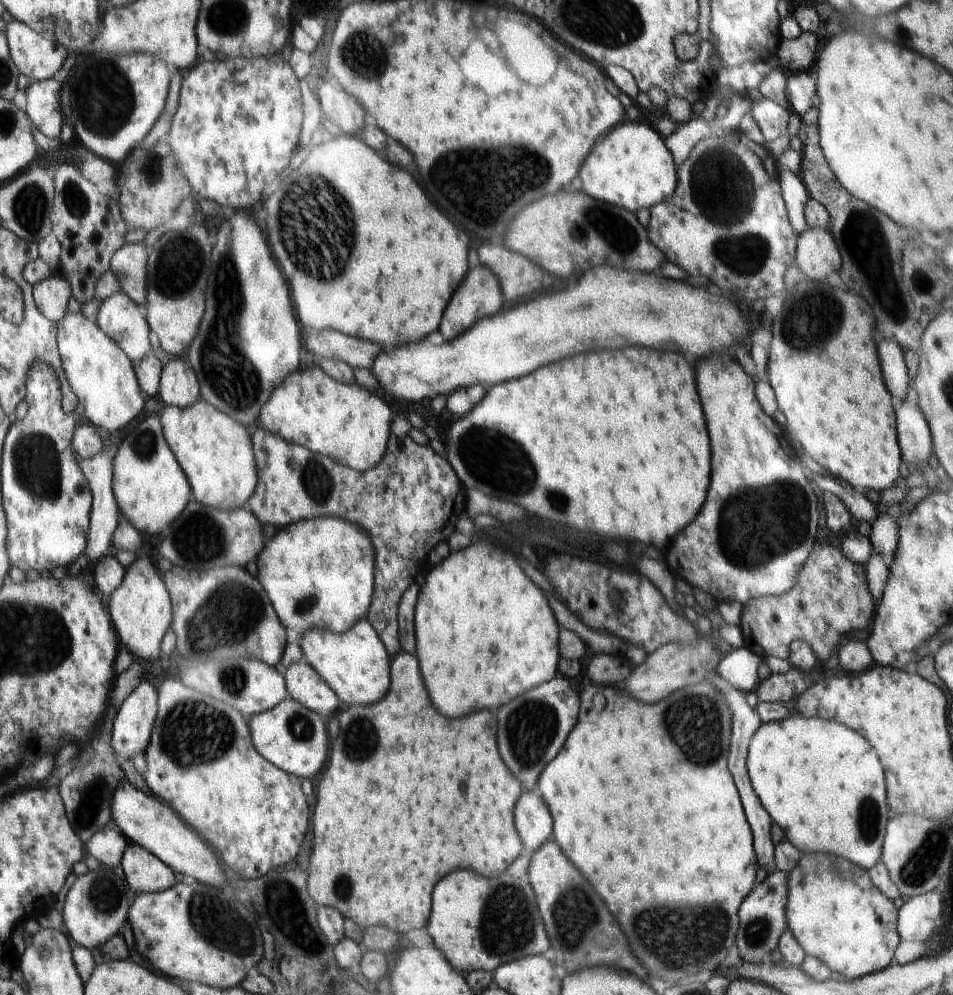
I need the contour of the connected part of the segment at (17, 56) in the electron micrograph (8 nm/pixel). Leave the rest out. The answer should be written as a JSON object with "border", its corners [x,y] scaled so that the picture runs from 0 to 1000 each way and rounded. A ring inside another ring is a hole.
{"border":[[[17,20],[8,23],[5,34],[14,61],[31,83],[55,79],[65,68],[70,48],[49,39],[27,23]]]}

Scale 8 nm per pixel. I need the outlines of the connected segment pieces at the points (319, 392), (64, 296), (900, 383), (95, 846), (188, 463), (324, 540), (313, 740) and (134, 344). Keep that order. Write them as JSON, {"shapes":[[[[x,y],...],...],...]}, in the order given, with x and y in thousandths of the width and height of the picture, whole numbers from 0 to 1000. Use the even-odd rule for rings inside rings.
{"shapes":[[[[337,368],[325,372],[312,372],[299,382],[300,386],[291,388],[286,398],[276,408],[271,429],[294,437],[310,447],[321,449],[332,456],[342,456],[344,460],[375,473],[392,471],[403,462],[407,454],[408,440],[411,438],[411,412],[399,400],[389,395],[384,396],[384,391],[380,391],[376,386],[364,387],[346,380]]],[[[55,275],[37,285],[31,292],[48,320],[58,325],[67,322],[77,297],[76,288],[67,278]]],[[[928,341],[920,346],[921,356],[923,356],[923,366],[925,366],[925,376],[932,394],[936,400],[951,403],[953,388],[957,387],[954,382],[948,352],[943,346],[936,341]]],[[[107,831],[90,847],[93,860],[99,860],[106,870],[121,873],[127,870],[127,862],[134,850],[134,843],[122,832]]],[[[212,400],[193,410],[174,407],[168,421],[178,452],[195,468],[199,484],[204,484],[204,499],[208,505],[234,514],[258,509],[271,482],[263,431]]],[[[334,520],[299,529],[282,543],[269,569],[271,581],[283,597],[295,625],[315,639],[327,632],[362,636],[376,624],[383,623],[391,609],[392,545],[380,530],[365,522]]],[[[300,702],[288,713],[270,718],[260,724],[261,735],[268,753],[273,760],[293,773],[325,784],[340,772],[344,762],[344,738],[339,723],[306,702]]],[[[124,292],[108,301],[100,324],[142,364],[153,360],[158,332],[135,296]]]]}

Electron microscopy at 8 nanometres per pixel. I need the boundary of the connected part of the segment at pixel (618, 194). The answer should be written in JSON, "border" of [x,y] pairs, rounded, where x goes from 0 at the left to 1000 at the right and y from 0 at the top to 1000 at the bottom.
{"border":[[[669,122],[651,124],[642,128],[636,137],[624,144],[619,155],[613,159],[611,169],[608,169],[611,192],[629,202],[639,203],[651,209],[667,214],[673,209],[682,209],[690,204],[697,204],[710,186],[709,167],[703,152],[699,149],[695,137],[679,125]]]}

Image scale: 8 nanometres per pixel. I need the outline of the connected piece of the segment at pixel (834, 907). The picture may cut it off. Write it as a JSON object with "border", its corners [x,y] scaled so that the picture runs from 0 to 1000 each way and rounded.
{"border":[[[847,857],[842,858],[837,868],[827,877],[826,889],[826,933],[846,960],[859,963],[872,976],[891,984],[928,975],[934,970],[938,956],[945,947],[941,936],[943,915],[937,905],[917,890],[912,875],[871,857]]]}

